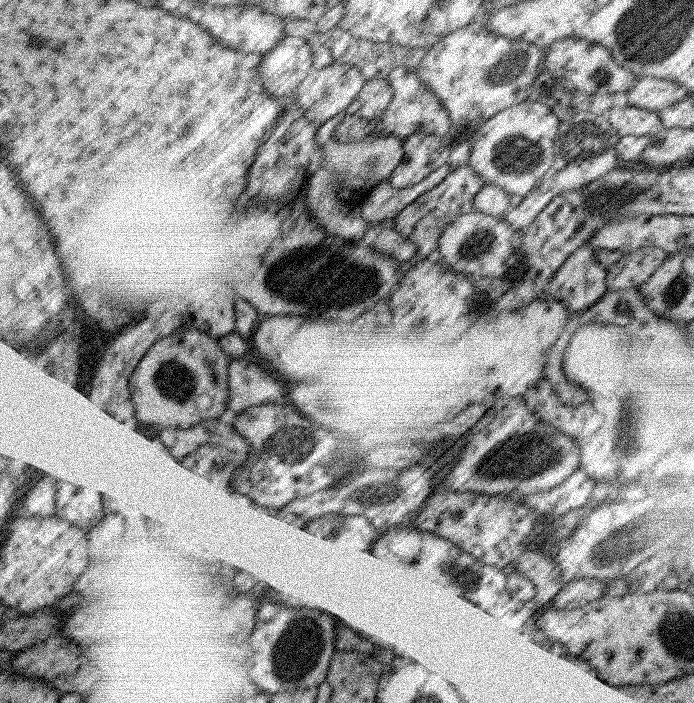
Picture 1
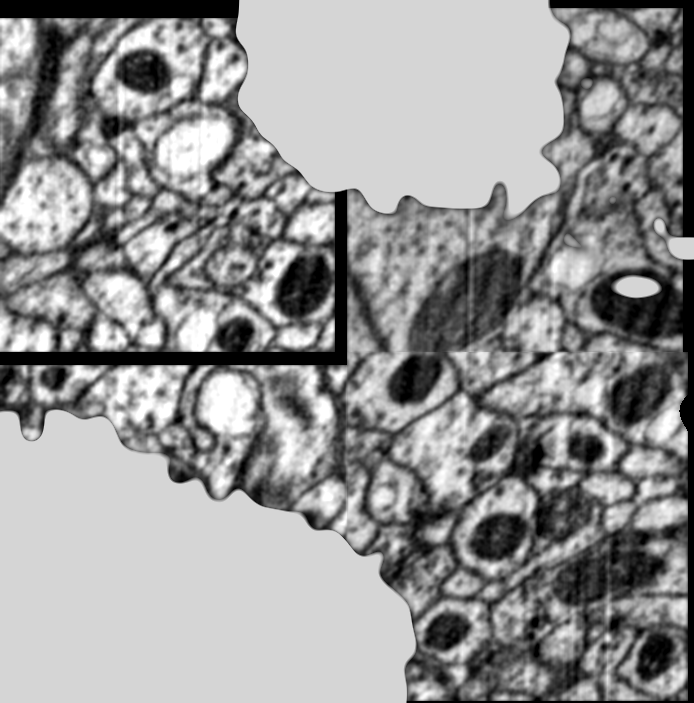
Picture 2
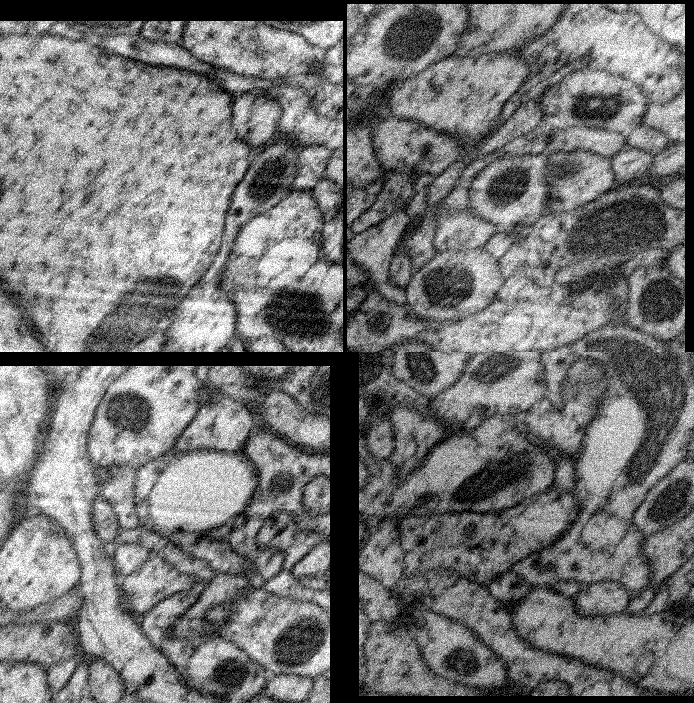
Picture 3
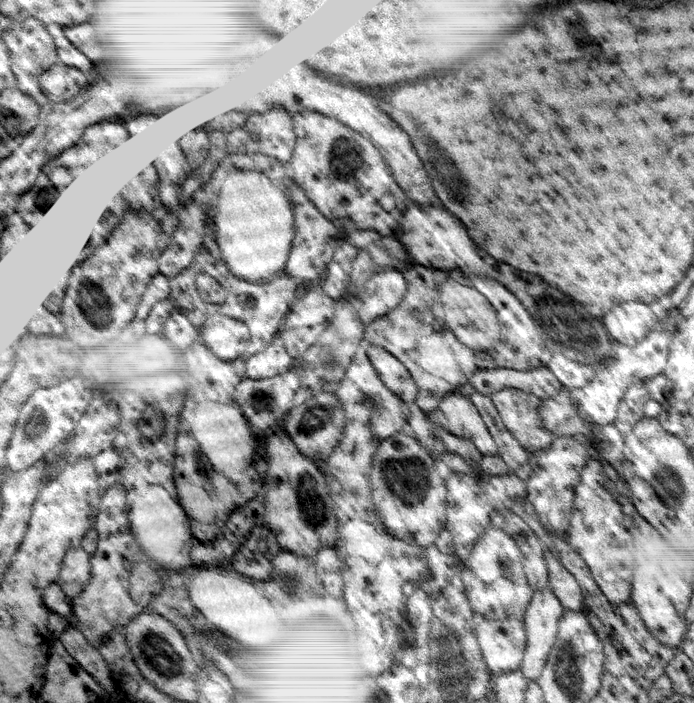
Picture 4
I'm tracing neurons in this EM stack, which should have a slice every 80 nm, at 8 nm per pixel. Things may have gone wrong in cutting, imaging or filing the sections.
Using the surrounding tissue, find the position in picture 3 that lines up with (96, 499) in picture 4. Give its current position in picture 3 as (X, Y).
(528, 587)

